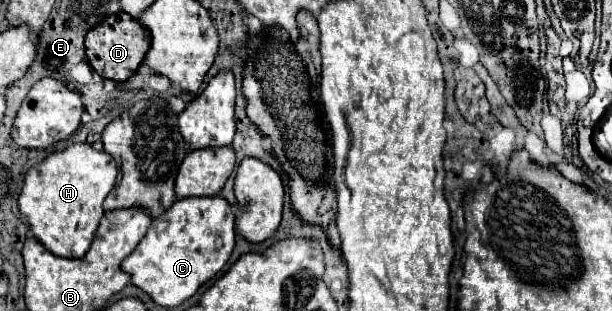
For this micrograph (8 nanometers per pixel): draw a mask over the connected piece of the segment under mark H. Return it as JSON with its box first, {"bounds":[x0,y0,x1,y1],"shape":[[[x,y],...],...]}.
{"bounds":[18,144,116,258],"shape":[[[70,144],[62,152],[52,152],[34,166],[24,180],[18,208],[28,216],[34,236],[56,256],[82,258],[94,240],[100,218],[104,216],[104,200],[116,184],[116,160],[96,150],[92,144]]]}

